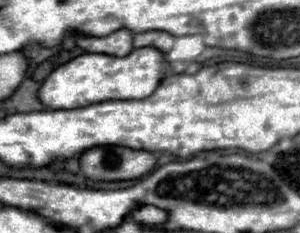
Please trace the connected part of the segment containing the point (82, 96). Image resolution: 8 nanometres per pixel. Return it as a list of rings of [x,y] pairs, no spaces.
[[[152,47],[134,49],[126,57],[84,53],[56,67],[40,85],[38,99],[46,109],[76,109],[108,99],[146,99],[162,79],[162,53]]]

